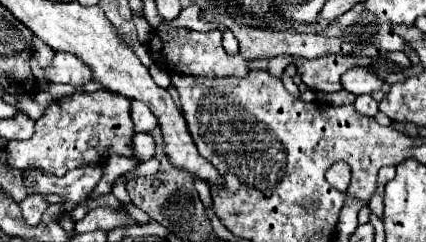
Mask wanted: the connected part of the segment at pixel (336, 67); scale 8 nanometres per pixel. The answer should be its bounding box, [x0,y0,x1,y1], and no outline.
[293,55,386,92]

